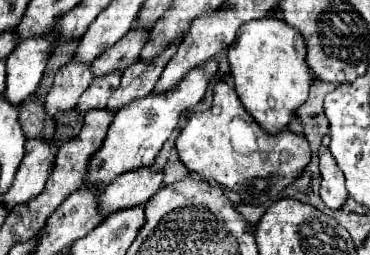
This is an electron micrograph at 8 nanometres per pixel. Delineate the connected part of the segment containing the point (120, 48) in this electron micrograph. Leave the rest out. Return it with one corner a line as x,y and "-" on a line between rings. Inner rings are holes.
132,27
128,31
128,35
124,35
124,39
120,39
120,43
116,43
108,51
104,51
104,55
100,55
96,61
92,61
92,65
90,65
92,77
100,79
114,71
126,71
130,65
136,63
146,37
148,37
148,31

